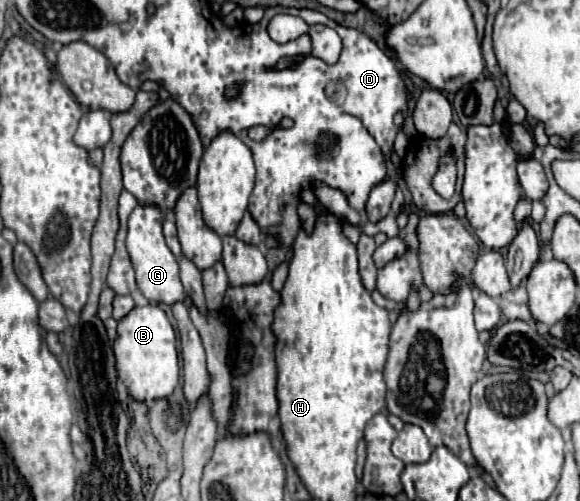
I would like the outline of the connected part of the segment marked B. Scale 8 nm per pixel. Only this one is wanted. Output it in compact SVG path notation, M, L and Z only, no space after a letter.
M159 305L135 307L125 319L121 319L113 351L117 359L117 375L135 401L145 403L149 399L165 399L175 391L179 383L175 331Z

